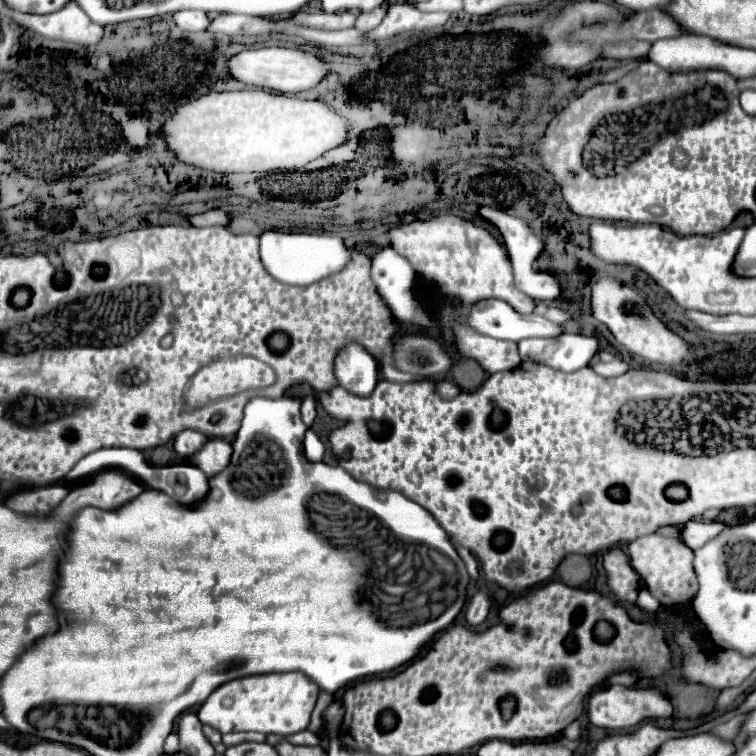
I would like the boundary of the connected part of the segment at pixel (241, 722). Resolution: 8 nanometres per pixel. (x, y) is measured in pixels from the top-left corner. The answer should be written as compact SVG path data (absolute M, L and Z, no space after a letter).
M300 672L256 674L230 680L218 686L200 706L198 718L222 734L226 732L262 732L262 734L294 734L306 730L320 688Z

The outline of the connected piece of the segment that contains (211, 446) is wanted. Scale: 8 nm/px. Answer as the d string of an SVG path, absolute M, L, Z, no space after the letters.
M212 438L202 446L200 452L192 454L190 462L202 468L202 472L208 478L212 478L230 464L230 458L232 458L232 446L222 438Z

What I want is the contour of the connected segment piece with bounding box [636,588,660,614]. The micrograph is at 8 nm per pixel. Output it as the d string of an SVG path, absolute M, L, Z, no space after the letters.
M644 588L642 592L640 592L640 596L638 596L638 602L636 602L642 610L646 610L646 612L652 612L652 614L656 614L658 610L660 610L660 602Z

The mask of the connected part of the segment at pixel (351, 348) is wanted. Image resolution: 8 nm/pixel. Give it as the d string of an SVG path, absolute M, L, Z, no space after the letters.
M350 342L336 354L334 376L348 392L370 396L378 384L378 362L362 344Z

